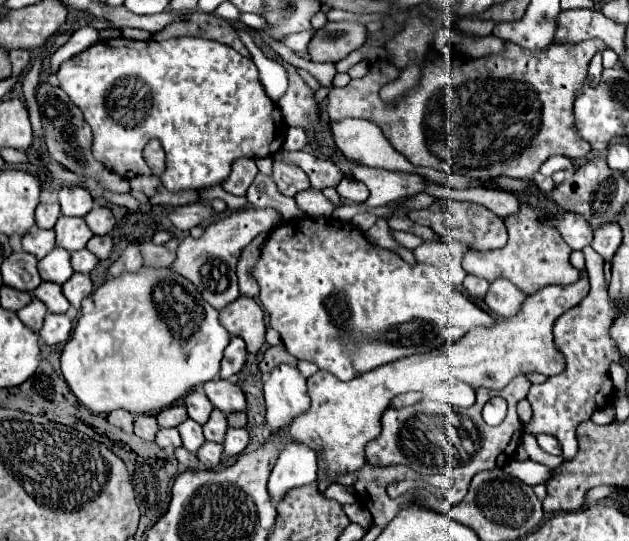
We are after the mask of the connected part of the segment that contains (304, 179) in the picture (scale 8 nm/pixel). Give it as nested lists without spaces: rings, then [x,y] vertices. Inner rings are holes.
[[[273,162],[273,180],[279,192],[285,196],[294,197],[297,192],[309,189],[311,182],[301,168],[293,168],[281,162]]]

